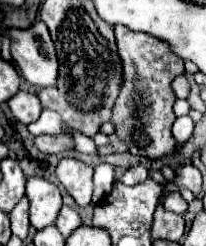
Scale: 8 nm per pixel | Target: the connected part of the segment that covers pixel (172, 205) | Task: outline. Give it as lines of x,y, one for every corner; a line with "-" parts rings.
169,192
163,200
163,206
171,212
177,212
177,214
183,214
187,210
187,202
181,198
179,192

